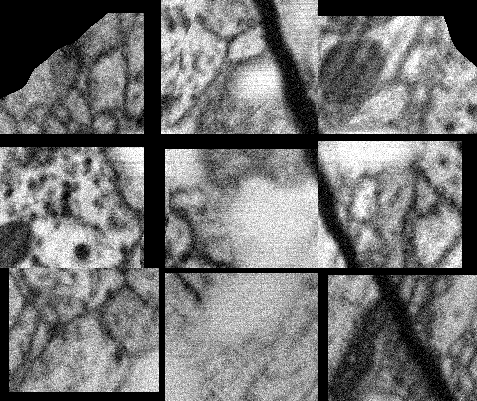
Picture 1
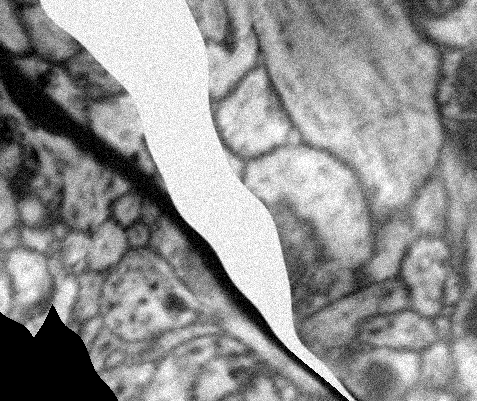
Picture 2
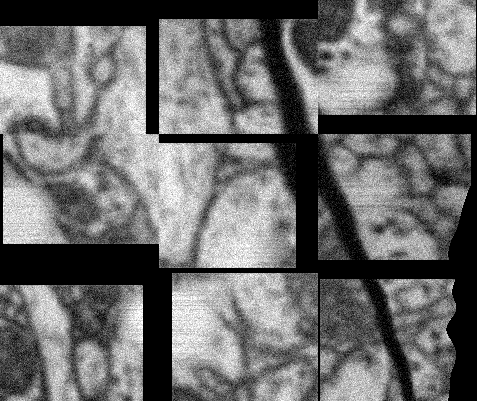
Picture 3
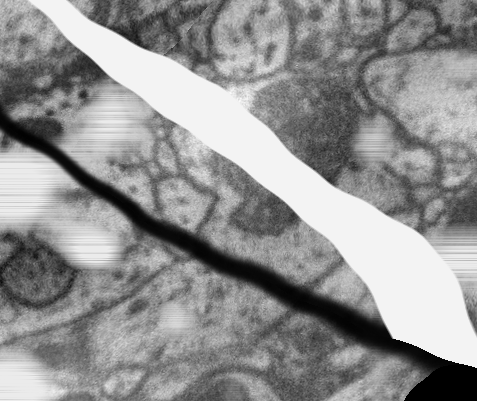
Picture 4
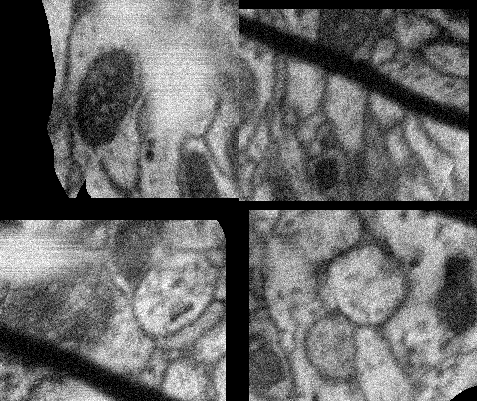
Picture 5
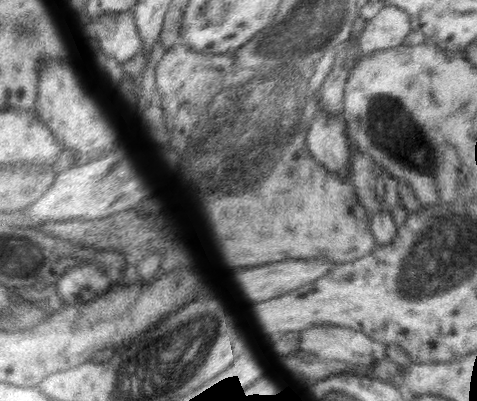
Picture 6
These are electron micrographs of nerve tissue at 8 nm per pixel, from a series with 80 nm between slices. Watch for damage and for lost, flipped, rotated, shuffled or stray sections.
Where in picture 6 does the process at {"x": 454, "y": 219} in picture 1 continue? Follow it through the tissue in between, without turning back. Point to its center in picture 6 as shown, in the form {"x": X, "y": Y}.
{"x": 331, "y": 341}

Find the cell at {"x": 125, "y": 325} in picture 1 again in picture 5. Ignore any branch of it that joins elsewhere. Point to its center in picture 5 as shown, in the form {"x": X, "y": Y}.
{"x": 329, "y": 346}

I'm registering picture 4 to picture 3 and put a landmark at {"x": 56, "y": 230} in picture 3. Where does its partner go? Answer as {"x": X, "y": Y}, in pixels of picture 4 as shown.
{"x": 346, "y": 390}

